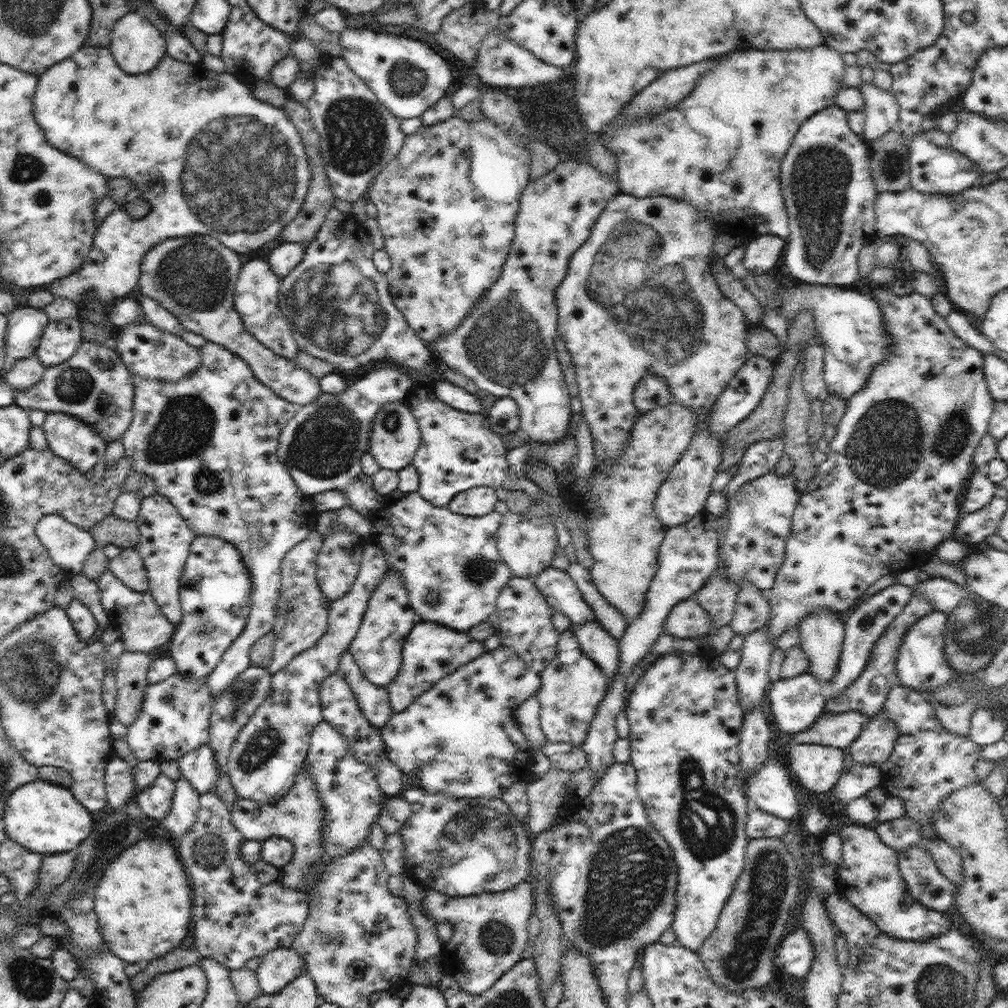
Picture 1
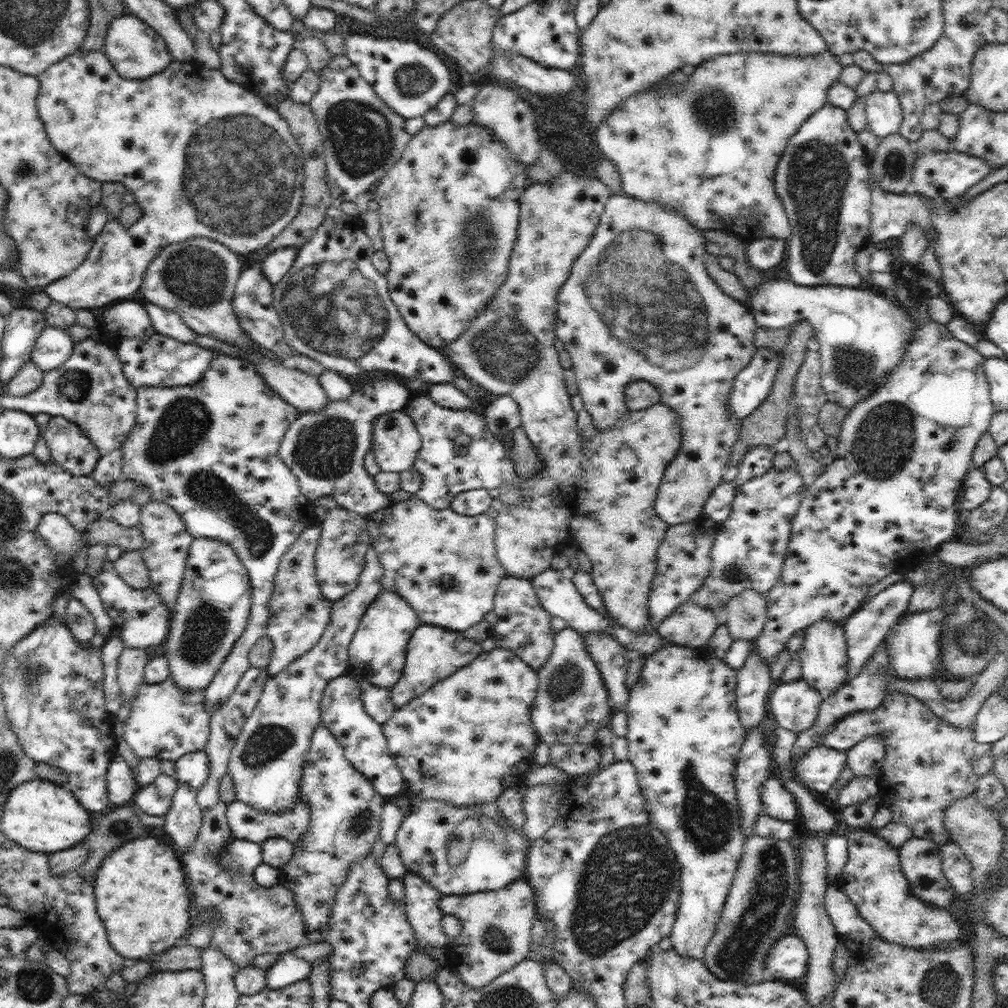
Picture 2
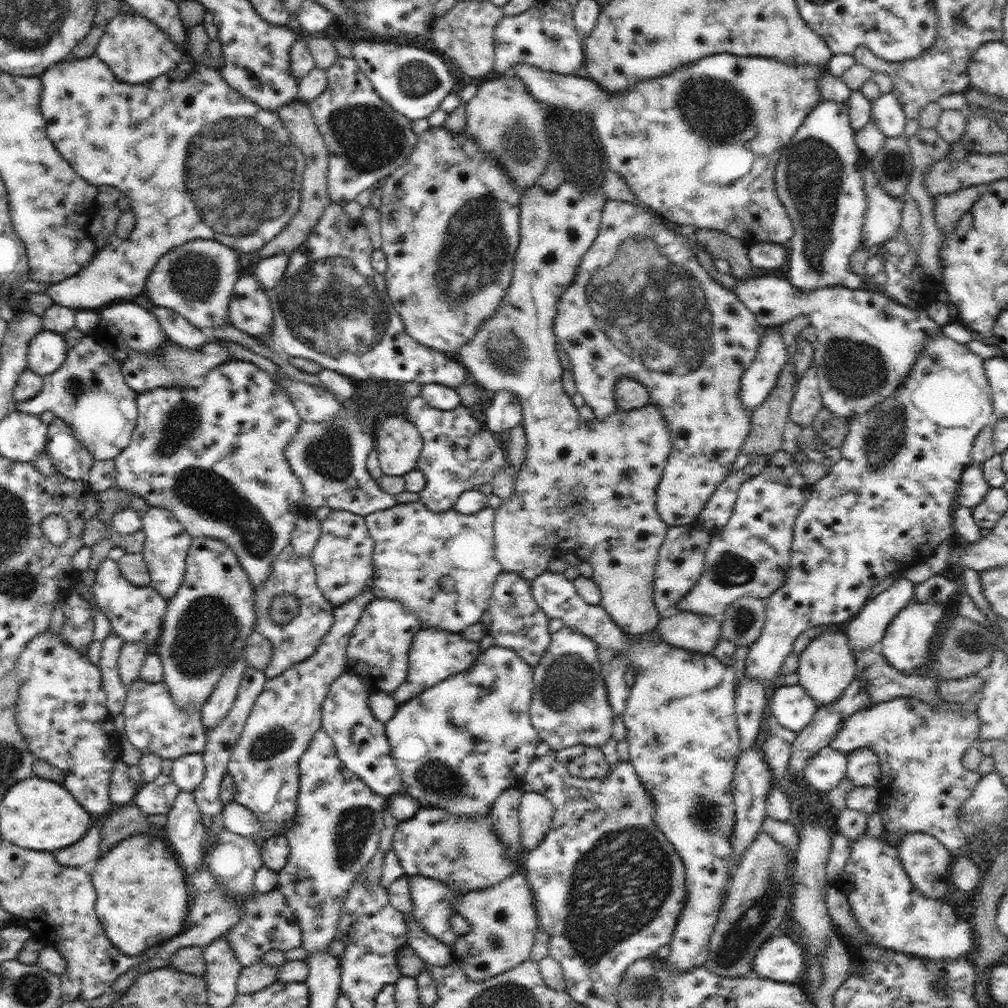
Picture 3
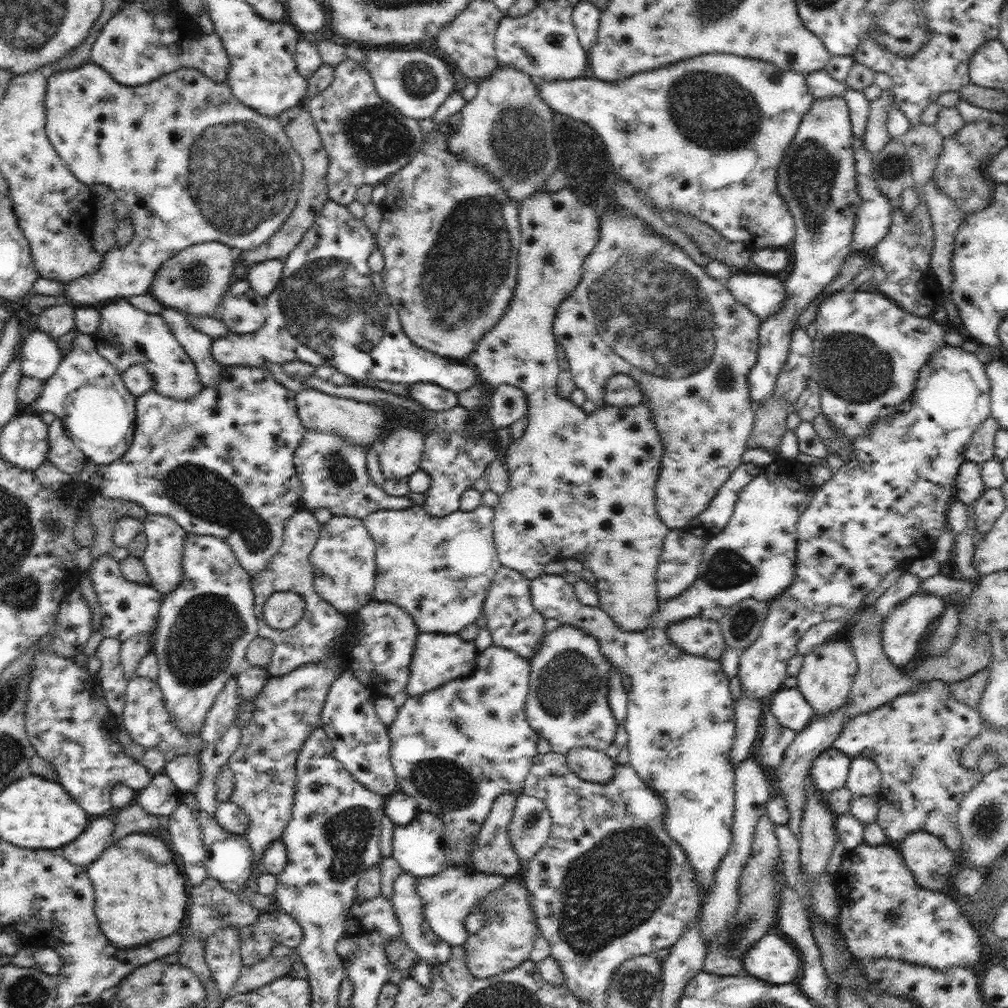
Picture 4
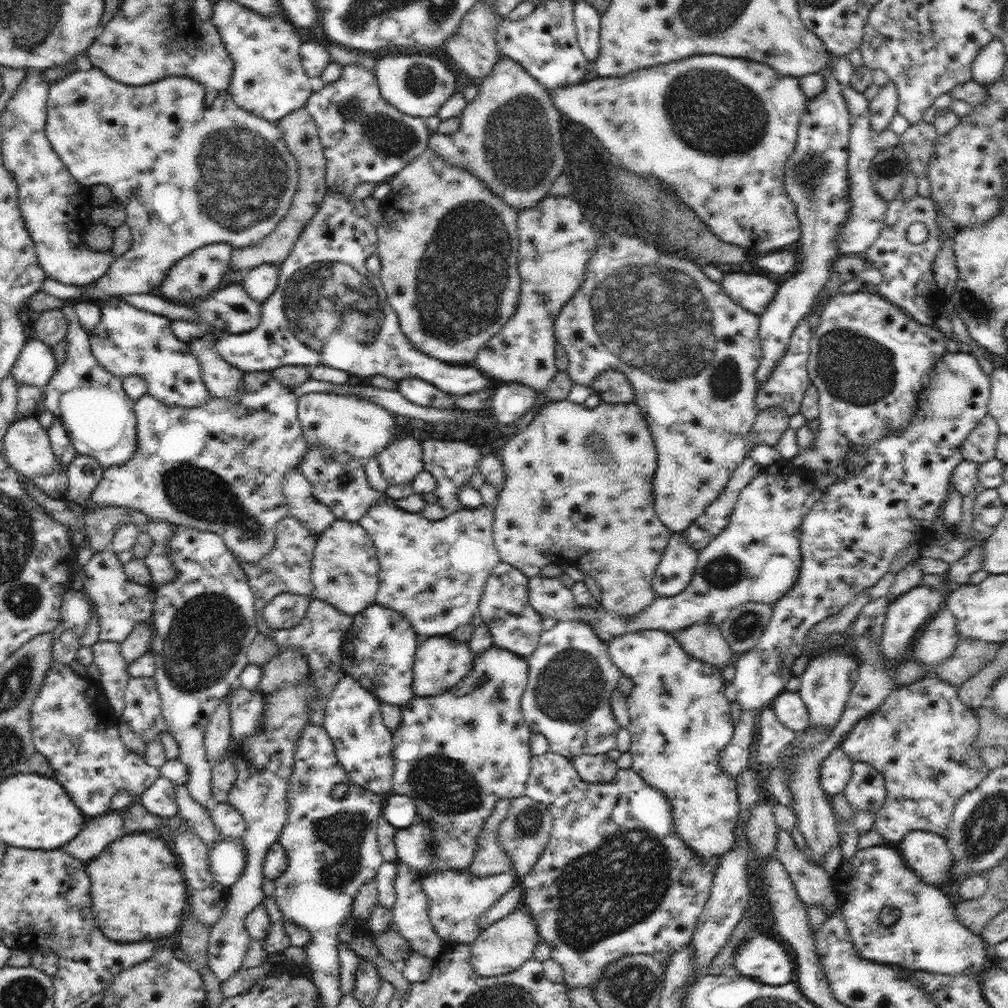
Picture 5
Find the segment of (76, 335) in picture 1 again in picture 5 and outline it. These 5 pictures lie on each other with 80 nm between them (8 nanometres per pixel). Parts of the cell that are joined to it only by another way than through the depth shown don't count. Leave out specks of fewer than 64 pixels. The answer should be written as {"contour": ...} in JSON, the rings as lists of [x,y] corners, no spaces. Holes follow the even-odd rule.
{"contour":[[[34,337],[24,345],[11,368],[11,375],[18,385],[31,384],[44,388],[57,368],[52,346]]]}

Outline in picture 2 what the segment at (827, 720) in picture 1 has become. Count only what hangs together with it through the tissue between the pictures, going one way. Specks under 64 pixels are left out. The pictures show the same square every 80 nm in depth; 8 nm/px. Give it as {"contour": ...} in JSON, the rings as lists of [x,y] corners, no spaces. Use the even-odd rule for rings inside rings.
{"contour":[[[890,692],[874,710],[856,711],[843,717],[830,732],[823,734],[823,744],[839,751],[847,751],[871,734],[879,734],[885,744],[885,755],[878,775],[880,806],[887,806],[891,810],[891,821],[906,824],[914,837],[930,839],[940,845],[951,840],[945,827],[945,810],[955,800],[975,792],[979,776],[974,773],[973,760],[988,753],[989,747],[974,740],[972,728],[972,725],[968,728],[950,726],[938,719],[919,698],[907,693]]]}

